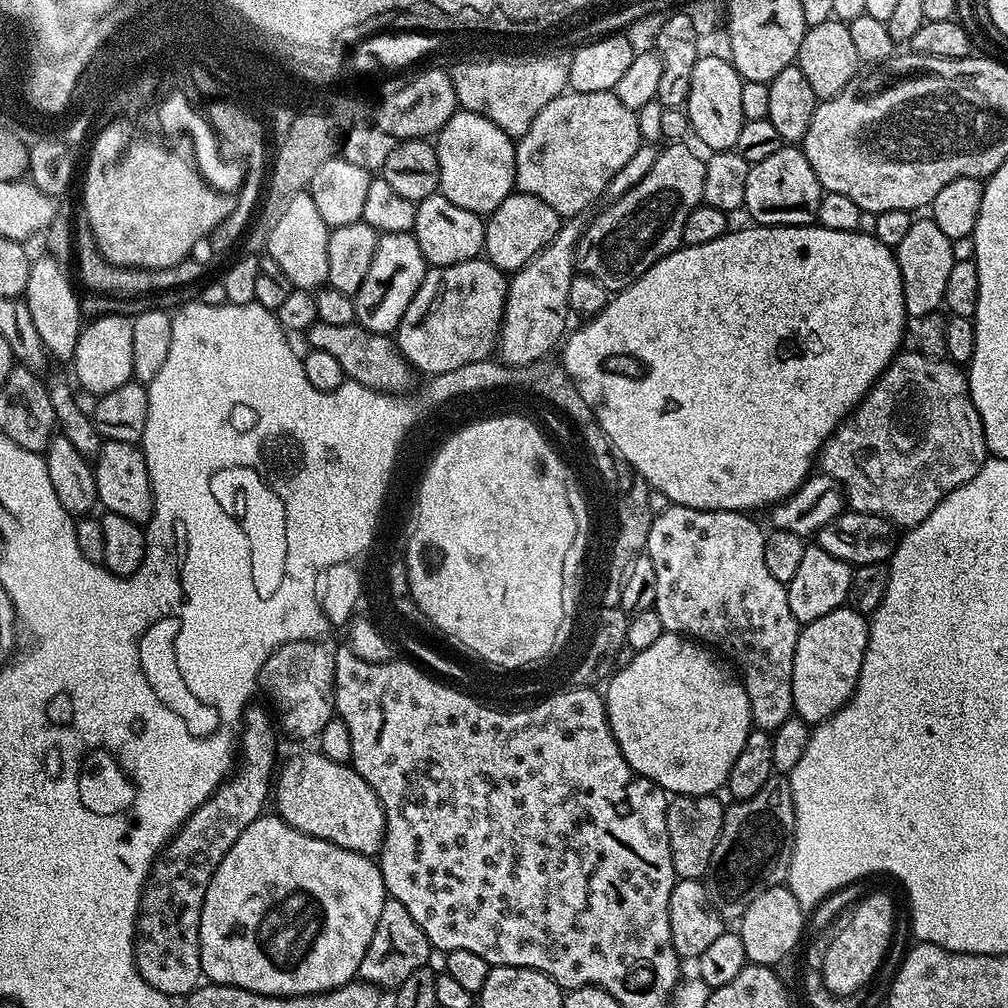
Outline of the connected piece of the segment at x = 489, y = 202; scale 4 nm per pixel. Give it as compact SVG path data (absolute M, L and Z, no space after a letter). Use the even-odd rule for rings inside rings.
M458 110L435 137L434 143L440 166L439 195L450 198L454 206L462 206L462 210L471 212L491 214L516 188L516 146L513 137L506 135L498 126L494 126L490 118Z

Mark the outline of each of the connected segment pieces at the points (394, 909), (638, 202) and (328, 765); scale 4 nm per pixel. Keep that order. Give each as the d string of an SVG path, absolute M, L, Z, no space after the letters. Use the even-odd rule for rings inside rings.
M391 898L385 899L382 906L382 914L378 917L378 926L374 926L374 938L370 938L370 946L366 946L366 954L360 963L358 973L359 979L365 984L375 984L381 990L395 990L399 984L406 982L409 974L414 974L414 970L425 967L429 963L428 955L433 955L434 949L432 943L426 938L426 934L422 934L422 930L418 926L418 922L414 922L414 918L410 918L410 910L406 910L406 906L402 906L402 902Z
M672 142L658 154L654 170L638 182L622 198L611 201L586 227L576 247L579 271L592 276L609 293L615 294L630 286L654 262L675 252L682 244L682 226L704 198L705 161L699 160L684 142Z
M313 750L313 752L300 752L297 756L292 756L284 764L284 770L279 771L274 782L274 804L275 811L281 820L294 826L302 834L310 834L314 838L322 838L334 846L342 846L351 852L357 852L363 856L375 857L380 851L384 841L384 827L386 818L380 805L378 794L370 790L368 783L361 778L355 768L347 764L330 762L323 752Z

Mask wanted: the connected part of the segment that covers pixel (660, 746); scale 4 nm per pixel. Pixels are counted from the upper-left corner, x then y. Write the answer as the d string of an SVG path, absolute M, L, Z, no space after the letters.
M664 632L646 650L632 652L629 660L609 678L608 689L602 692L608 725L618 742L618 750L622 750L622 758L630 762L634 771L669 794L719 793L728 783L734 758L742 754L742 746L754 728L750 698L743 683L733 673L732 677L711 654L705 645L679 632Z

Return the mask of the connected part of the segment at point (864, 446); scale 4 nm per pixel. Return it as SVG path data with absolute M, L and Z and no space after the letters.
M901 350L889 362L886 371L874 382L872 389L864 395L864 399L856 405L851 415L840 423L836 427L836 431L824 441L824 446L821 448L818 457L818 468L823 475L836 480L836 483L844 491L844 499L851 511L878 514L890 521L897 529L907 530L913 528L915 524L922 523L932 513L934 506L938 506L938 502L942 502L942 498L946 498L946 494L950 494L958 486L970 482L970 478L974 478L974 474L980 472L981 466L984 465L985 460L989 459L989 456L982 418L972 401L965 369L961 365L952 363L947 358L936 359L934 357L926 357L917 350L911 350L911 352Z

